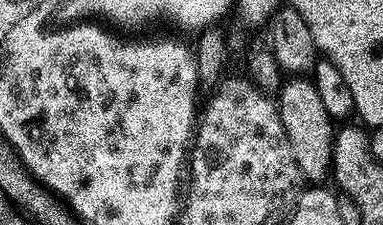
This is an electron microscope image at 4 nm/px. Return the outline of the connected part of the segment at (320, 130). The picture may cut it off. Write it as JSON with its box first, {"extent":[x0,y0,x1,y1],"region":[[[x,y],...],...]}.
{"extent":[278,75,334,183],"region":[[[304,75],[288,78],[289,81],[281,87],[278,96],[282,127],[286,127],[286,139],[290,139],[290,148],[294,151],[294,159],[298,159],[300,172],[309,182],[320,183],[324,176],[329,176],[332,168],[334,118],[326,111],[315,81]]]}

